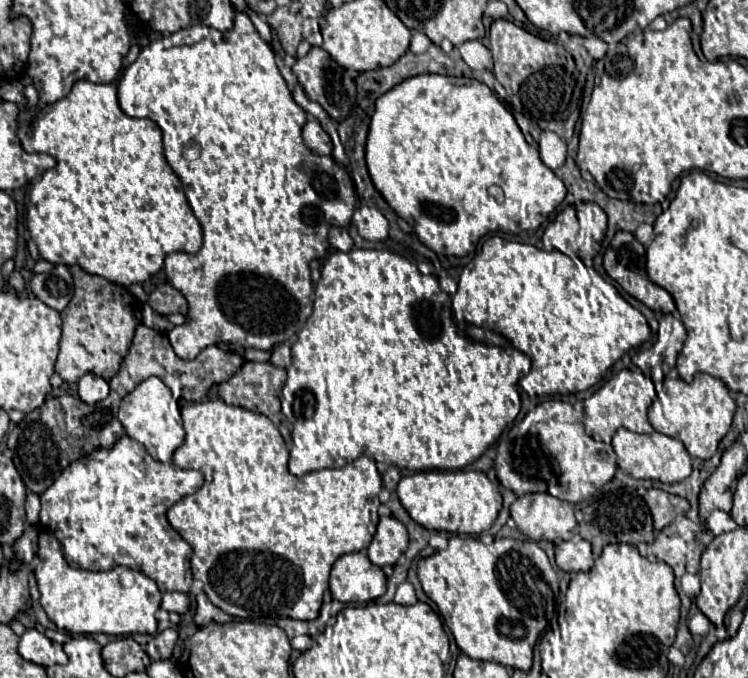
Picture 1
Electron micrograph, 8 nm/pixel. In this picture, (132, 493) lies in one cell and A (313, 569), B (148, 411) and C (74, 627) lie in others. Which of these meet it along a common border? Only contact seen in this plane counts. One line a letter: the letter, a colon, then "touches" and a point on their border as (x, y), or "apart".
A: touches (177, 501)
B: touches (146, 450)
C: touches (69, 563)

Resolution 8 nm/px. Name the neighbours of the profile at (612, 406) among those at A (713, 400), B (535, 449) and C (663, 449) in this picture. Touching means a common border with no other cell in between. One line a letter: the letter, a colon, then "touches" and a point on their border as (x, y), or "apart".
A: touches (648, 410)
B: touches (590, 435)
C: touches (630, 431)

